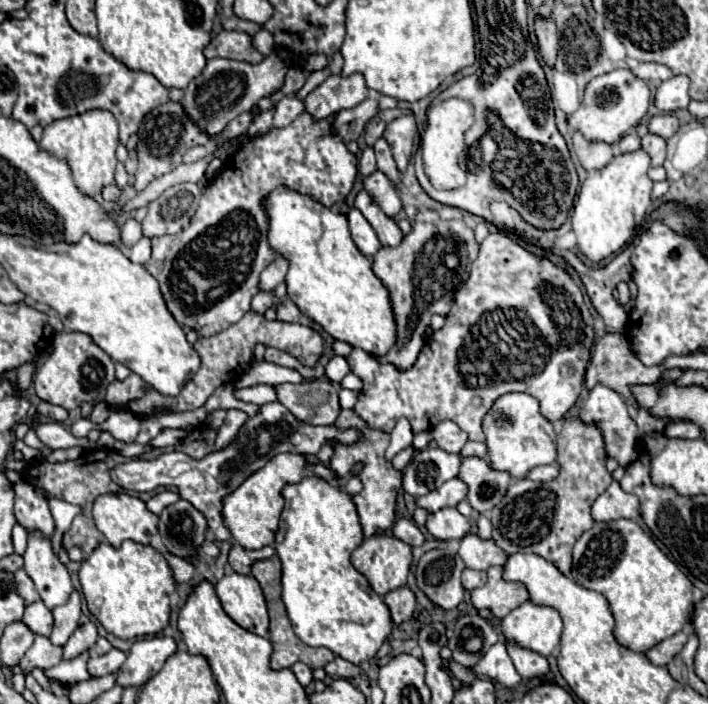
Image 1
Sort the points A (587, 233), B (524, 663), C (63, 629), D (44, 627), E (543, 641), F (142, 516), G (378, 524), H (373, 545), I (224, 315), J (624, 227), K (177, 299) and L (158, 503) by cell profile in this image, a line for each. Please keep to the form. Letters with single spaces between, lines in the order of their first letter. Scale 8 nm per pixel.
A J
B
C
D
E
F
G
H
I K
L

